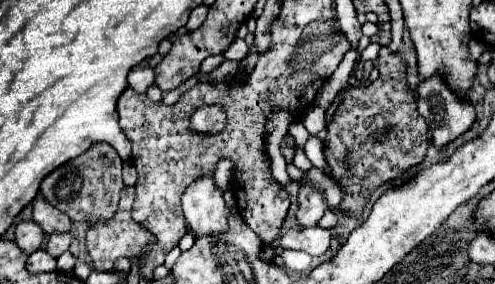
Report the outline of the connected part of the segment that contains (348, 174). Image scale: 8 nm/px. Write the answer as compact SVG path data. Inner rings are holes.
M381 47L379 61L387 61L379 71L379 79L369 87L347 87L343 89L335 101L327 109L327 139L325 139L325 159L331 169L331 177L341 183L343 201L339 209L343 213L359 215L369 199L369 193L381 183L399 177L409 167L423 161L427 151L429 127L425 119L417 111L417 99L407 87L405 81L405 63L389 51L389 47ZM391 129L383 141L371 139L375 131ZM345 151L351 151L347 161L349 167L341 163ZM367 161L367 173L353 173Z

